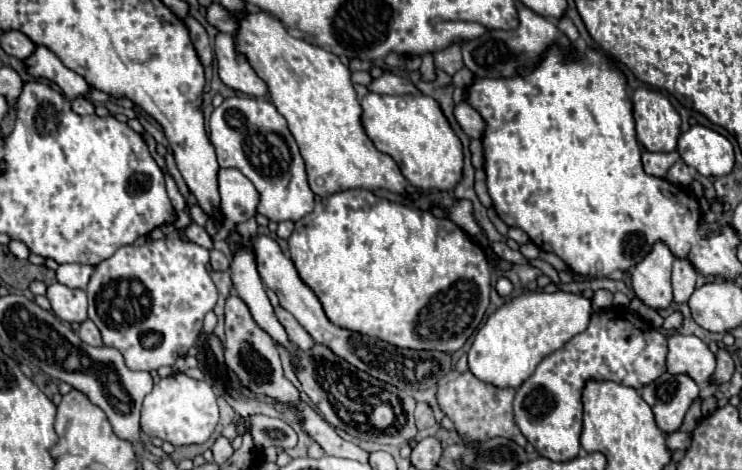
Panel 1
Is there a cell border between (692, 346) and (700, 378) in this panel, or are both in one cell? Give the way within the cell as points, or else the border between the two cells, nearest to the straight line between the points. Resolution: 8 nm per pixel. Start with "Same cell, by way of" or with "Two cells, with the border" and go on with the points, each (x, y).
Same cell, by way of (699, 347), (704, 375)

